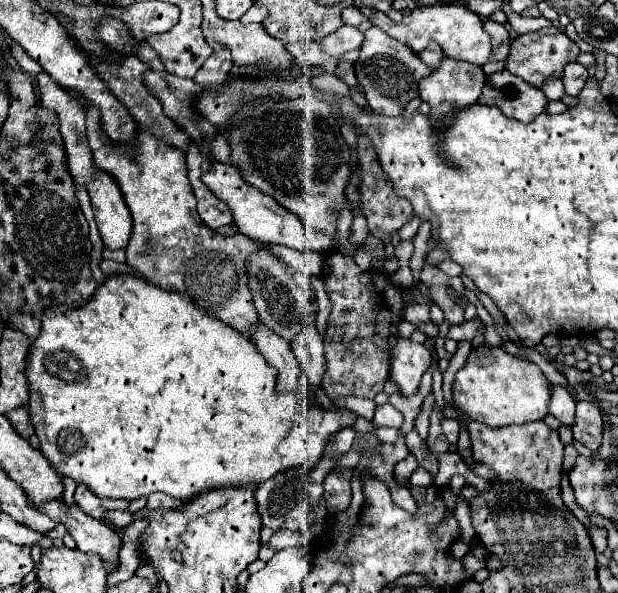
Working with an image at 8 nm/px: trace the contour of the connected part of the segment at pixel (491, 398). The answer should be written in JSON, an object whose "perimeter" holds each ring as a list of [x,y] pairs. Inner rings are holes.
{"perimeter":[[[480,345],[470,353],[466,365],[456,373],[452,389],[454,405],[470,419],[490,427],[524,425],[544,419],[548,415],[550,395],[552,385],[534,363],[512,357],[504,353],[502,347],[490,345]]]}

